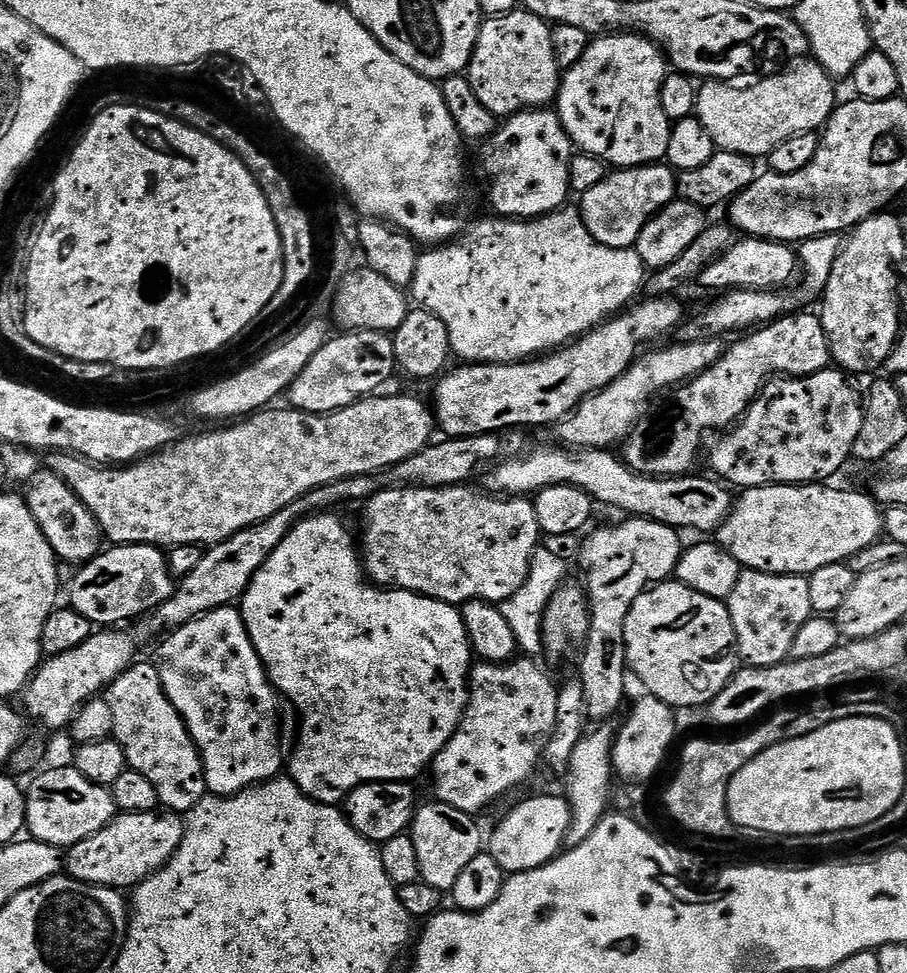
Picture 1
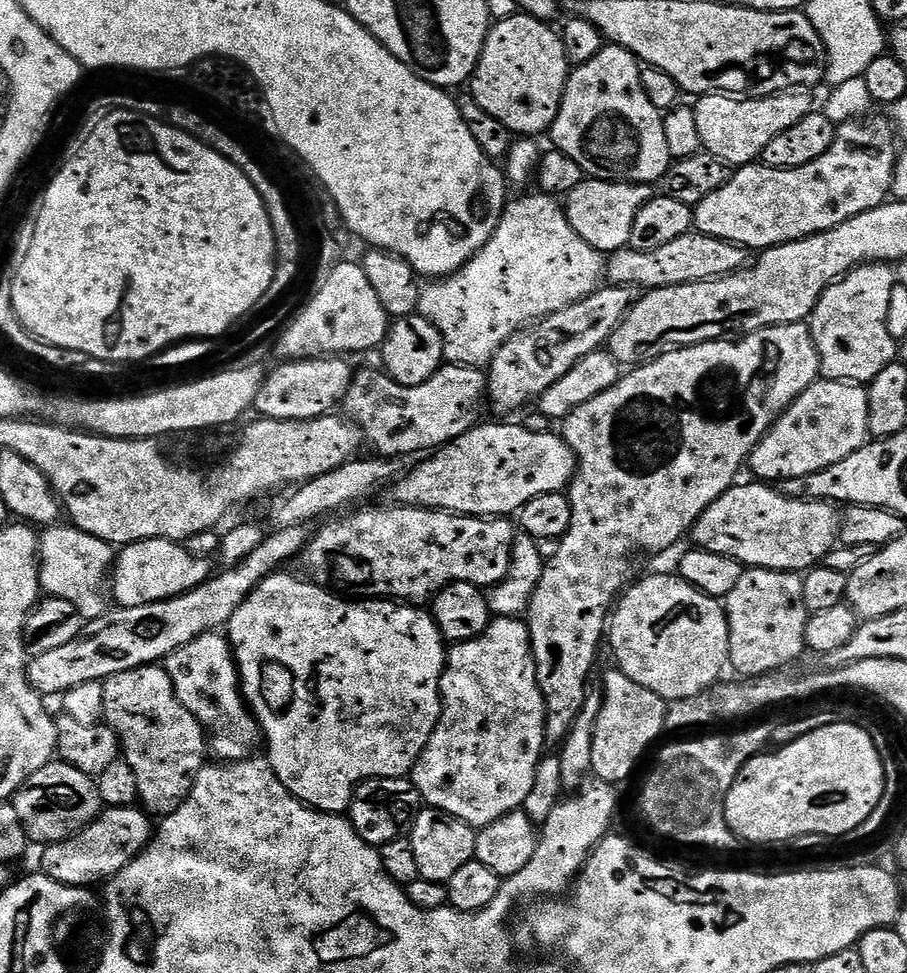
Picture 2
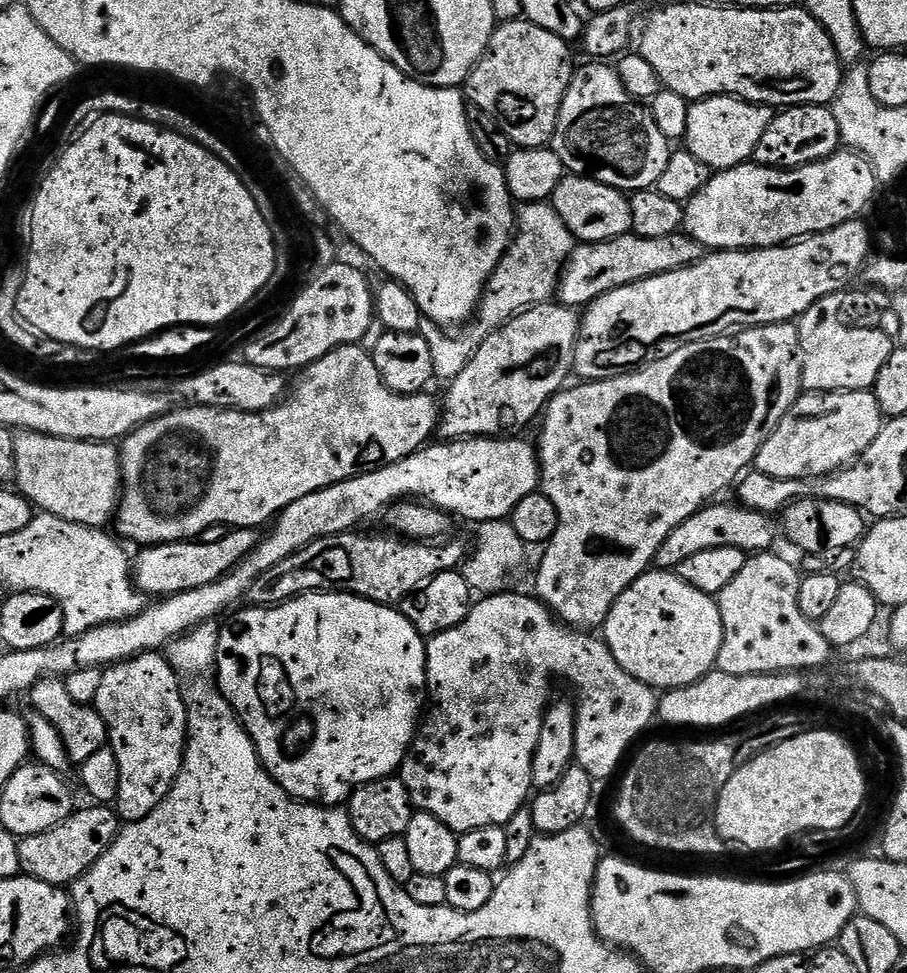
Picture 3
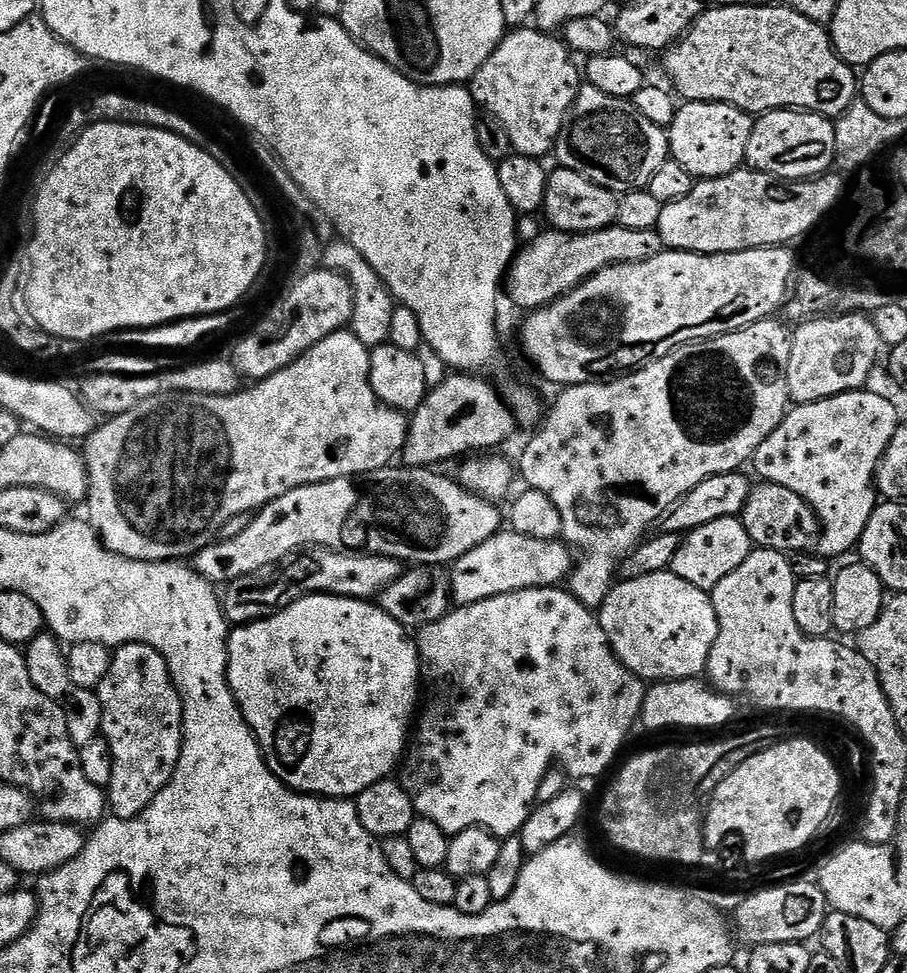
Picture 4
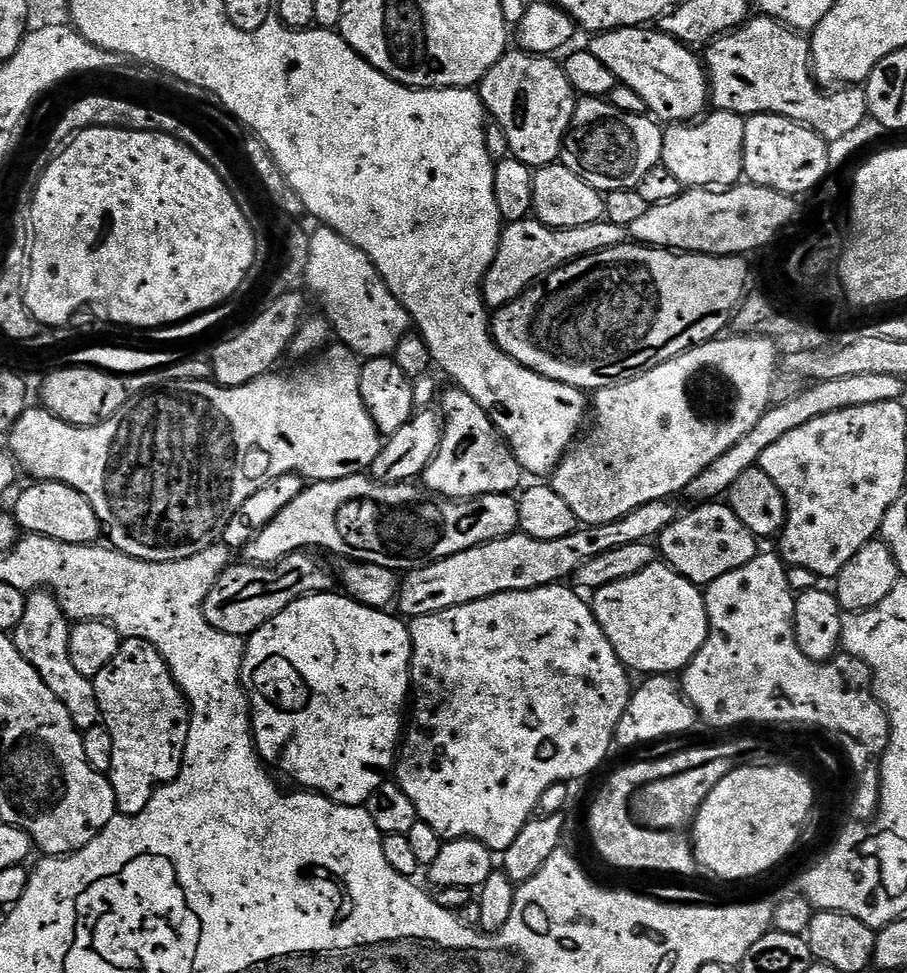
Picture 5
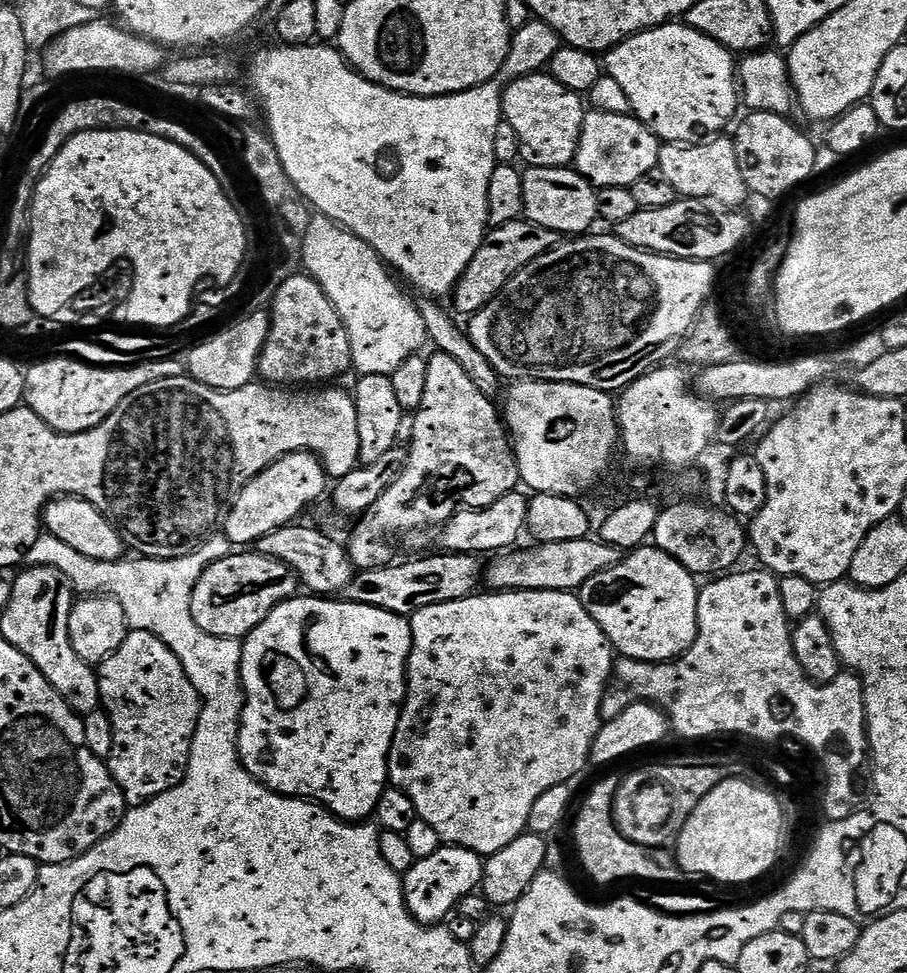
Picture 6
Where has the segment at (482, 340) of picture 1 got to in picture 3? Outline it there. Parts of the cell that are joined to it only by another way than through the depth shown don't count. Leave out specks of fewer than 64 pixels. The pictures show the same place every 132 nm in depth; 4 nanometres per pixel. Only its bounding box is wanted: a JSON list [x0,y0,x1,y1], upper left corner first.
[420,203,573,382]

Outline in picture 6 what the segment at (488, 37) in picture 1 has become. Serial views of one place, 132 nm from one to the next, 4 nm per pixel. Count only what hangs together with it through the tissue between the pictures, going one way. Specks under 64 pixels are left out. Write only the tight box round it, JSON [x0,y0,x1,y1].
[500,71,586,168]

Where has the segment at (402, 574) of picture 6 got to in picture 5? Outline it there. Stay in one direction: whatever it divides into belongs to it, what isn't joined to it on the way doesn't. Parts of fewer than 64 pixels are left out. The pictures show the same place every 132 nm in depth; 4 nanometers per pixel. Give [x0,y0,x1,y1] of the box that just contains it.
[398,500,681,618]

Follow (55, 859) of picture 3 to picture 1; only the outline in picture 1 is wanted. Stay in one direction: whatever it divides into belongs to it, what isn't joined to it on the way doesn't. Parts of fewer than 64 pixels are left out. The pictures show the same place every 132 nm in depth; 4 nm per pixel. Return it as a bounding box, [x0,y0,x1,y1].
[66,810,185,890]

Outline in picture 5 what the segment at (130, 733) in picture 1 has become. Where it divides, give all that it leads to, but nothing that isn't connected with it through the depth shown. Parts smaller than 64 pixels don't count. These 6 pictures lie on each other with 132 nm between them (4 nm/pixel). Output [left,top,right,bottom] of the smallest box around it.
[94,639,190,816]

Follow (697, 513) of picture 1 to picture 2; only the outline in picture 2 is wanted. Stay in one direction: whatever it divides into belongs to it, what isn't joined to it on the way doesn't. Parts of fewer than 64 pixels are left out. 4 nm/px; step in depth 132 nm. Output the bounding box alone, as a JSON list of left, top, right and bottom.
[391,422,576,518]

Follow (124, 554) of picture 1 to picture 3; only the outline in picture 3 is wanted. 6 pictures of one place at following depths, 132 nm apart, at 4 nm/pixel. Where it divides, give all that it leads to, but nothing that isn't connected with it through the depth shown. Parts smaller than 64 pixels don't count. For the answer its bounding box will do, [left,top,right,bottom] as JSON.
[134,528,257,598]

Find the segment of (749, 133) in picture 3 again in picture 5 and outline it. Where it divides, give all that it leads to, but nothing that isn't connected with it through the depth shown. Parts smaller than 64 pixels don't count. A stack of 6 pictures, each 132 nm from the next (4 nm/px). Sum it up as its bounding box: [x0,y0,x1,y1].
[660,110,745,190]

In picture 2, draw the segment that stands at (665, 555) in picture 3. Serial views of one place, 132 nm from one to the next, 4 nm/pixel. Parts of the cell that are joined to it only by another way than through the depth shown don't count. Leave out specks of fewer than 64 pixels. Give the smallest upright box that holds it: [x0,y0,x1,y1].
[690,482,838,572]

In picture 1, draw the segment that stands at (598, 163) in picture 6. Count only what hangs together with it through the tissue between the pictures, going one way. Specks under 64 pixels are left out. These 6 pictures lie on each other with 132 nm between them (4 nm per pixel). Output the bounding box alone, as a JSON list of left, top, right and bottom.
[558,32,673,170]

